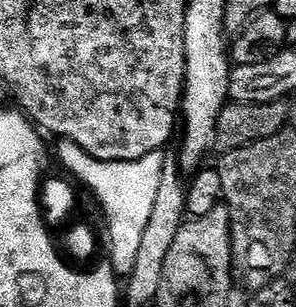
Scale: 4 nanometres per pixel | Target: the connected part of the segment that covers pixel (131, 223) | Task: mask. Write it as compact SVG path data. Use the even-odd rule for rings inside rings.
M60 139L55 144L55 160L57 157L76 176L73 178L87 185L92 190L92 196L100 202L108 223L106 236L110 242L111 265L117 278L127 279L134 271L134 259L138 259L142 231L146 231L146 223L150 223L150 211L154 211L154 199L158 195L158 183L162 179L165 158L155 152L137 161L96 161L73 141Z

